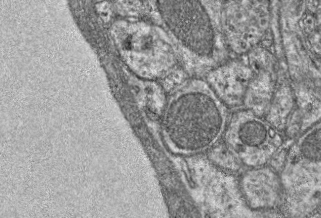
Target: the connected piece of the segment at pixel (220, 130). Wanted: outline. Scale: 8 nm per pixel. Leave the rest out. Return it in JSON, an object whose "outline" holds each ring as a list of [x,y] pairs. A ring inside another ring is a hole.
{"outline":[[[191,77],[179,91],[168,95],[161,119],[162,138],[174,154],[206,154],[222,141],[231,111],[204,78]]]}

